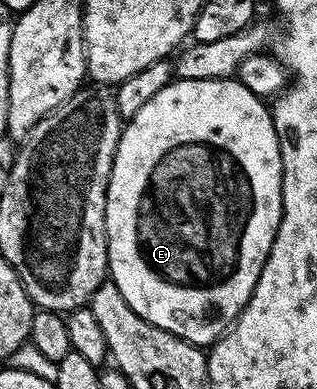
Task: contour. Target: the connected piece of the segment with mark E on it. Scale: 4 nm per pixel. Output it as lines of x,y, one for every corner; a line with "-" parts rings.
192,79
191,81
171,80
134,117
125,122
122,138
114,152
114,166
110,169
110,182
106,185
106,259
108,277
124,295
126,305
136,311
148,323
184,339
199,347
215,344
235,324
239,313
246,307
254,294
254,288
266,257
282,221
282,156
278,136
274,130
274,118
267,102
257,97
248,87
236,79

